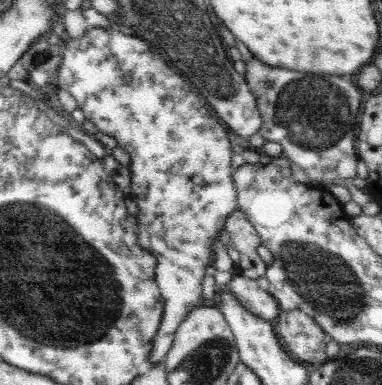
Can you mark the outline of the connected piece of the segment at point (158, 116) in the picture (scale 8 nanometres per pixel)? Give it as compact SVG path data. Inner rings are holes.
M102 26L91 27L78 39L65 38L62 43L62 61L57 68L57 73L54 76L54 81L60 90L65 90L76 100L78 108L86 119L92 122L100 132L113 137L118 146L128 155L130 155L130 179L131 187L128 197L132 201L136 201L138 211L135 215L138 219L138 241L142 241L141 245L144 250L149 251L154 255L156 260L154 279L157 280L158 287L162 292L164 300L164 309L162 319L157 329L156 335L153 339L153 346L149 353L149 361L152 363L158 363L163 361L167 356L168 350L172 347L174 334L178 329L178 326L182 323L182 320L196 307L204 303L202 296L202 278L205 275L206 266L212 265L210 257L214 255L215 243L219 240L221 229L225 227L228 216L233 211L237 210L237 197L236 188L232 183L232 174L235 169L232 167L232 150L230 148L230 141L226 131L212 131L214 125L216 125L216 117L210 115L208 107L204 103L198 101L196 93L192 93L188 87L188 81L184 81L158 53L152 51L152 46L149 43L144 43L143 39L134 35L127 35L112 28L103 28Z

